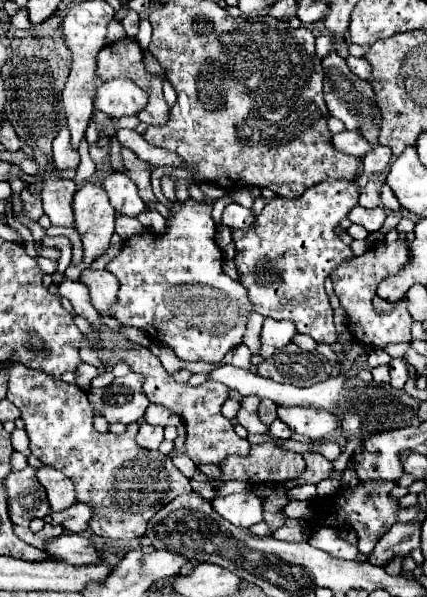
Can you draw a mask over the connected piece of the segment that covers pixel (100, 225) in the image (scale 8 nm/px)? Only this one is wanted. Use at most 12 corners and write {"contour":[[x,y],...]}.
{"contour":[[86,183],[74,195],[74,223],[84,261],[68,279],[108,249],[114,207],[102,185]]}

